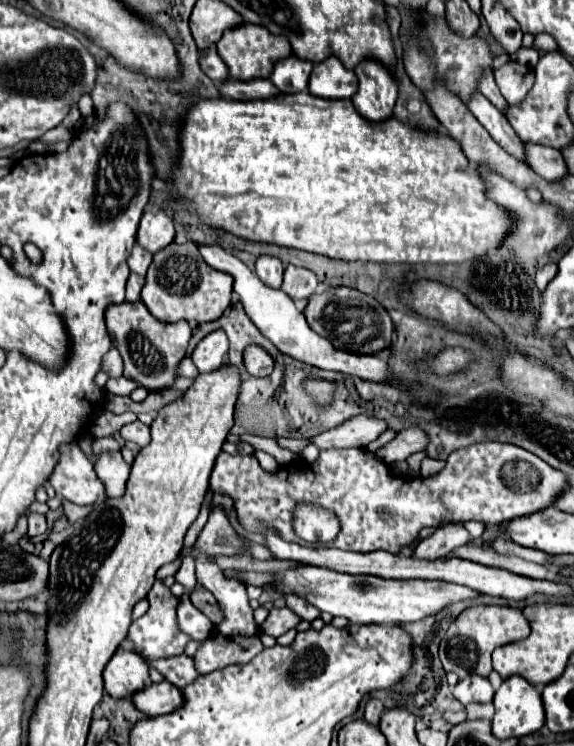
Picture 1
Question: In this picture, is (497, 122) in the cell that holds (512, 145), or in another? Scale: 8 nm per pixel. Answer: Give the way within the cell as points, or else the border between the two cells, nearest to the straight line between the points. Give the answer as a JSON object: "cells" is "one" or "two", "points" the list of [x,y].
{"cells":"one","points":[[502,135]]}

